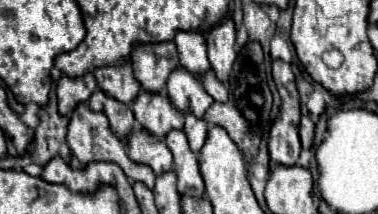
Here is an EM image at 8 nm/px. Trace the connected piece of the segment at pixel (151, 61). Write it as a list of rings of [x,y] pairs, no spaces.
[[[173,42],[137,44],[131,54],[131,62],[137,82],[147,92],[163,92],[169,74],[179,66]]]

